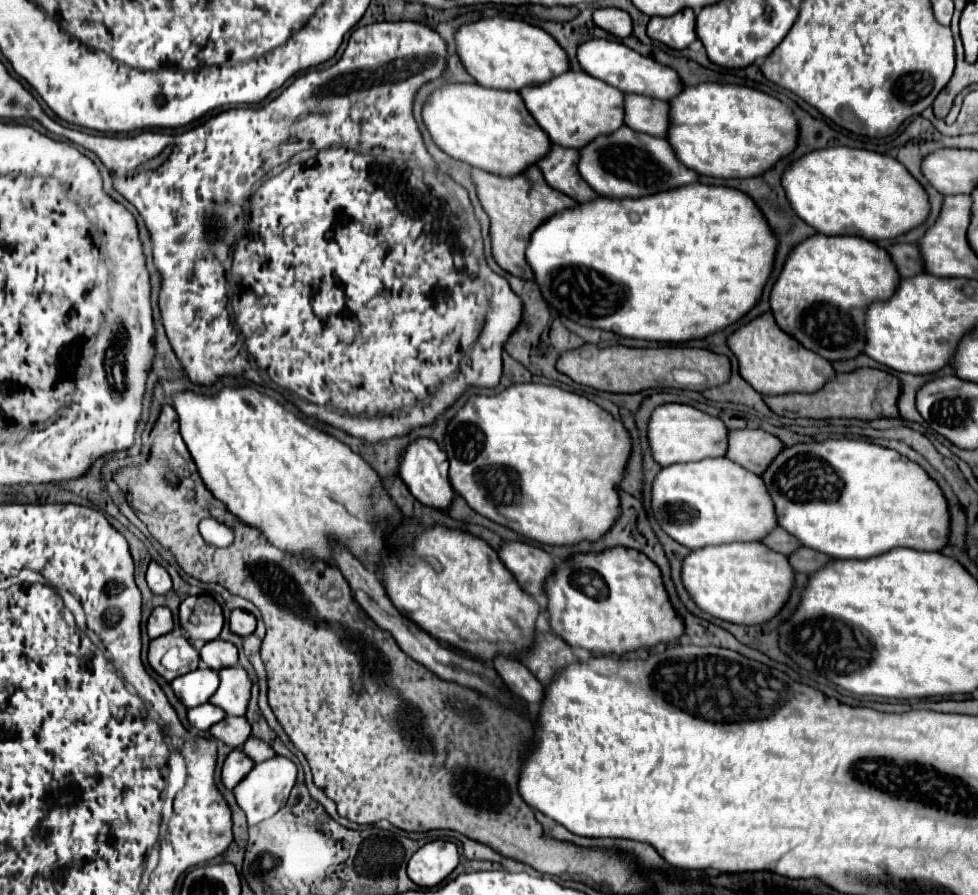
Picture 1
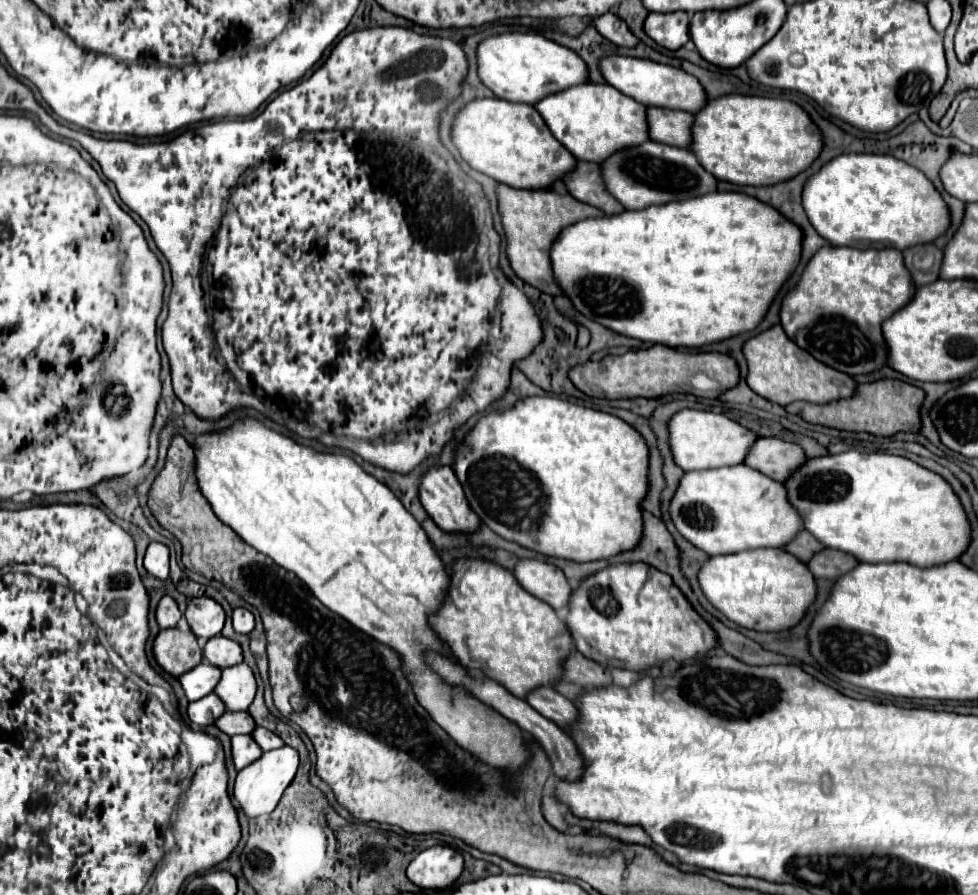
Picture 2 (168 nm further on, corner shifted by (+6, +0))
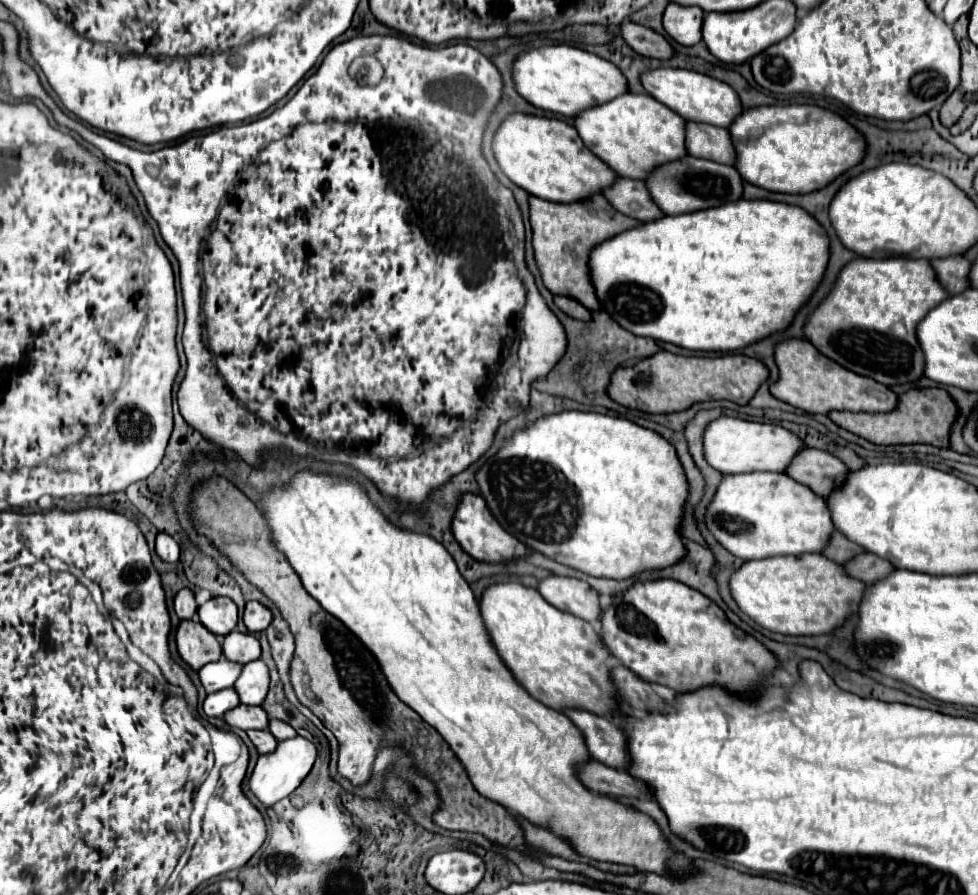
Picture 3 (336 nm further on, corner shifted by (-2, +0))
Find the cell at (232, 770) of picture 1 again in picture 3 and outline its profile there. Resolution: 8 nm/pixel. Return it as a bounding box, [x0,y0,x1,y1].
[246,730,278,754]

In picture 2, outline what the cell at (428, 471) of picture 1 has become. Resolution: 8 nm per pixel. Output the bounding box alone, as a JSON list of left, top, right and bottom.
[420,466,480,532]

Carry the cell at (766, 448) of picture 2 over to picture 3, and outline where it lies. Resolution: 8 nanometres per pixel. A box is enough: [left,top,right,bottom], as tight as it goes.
[786,448,848,498]

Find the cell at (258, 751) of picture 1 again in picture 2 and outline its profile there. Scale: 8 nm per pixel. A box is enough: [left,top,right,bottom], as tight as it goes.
[252,726,284,752]

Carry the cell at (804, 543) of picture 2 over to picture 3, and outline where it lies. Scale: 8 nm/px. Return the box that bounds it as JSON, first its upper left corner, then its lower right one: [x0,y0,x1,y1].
[820,530,864,564]

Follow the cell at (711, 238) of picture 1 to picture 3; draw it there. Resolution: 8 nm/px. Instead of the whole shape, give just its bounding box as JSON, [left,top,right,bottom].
[588,200,828,352]

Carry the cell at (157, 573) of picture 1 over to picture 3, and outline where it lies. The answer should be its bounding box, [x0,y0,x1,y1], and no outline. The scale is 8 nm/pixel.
[156,532,180,564]

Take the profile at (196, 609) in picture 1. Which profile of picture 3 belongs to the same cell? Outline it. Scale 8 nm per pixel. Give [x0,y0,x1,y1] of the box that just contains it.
[198,598,238,634]

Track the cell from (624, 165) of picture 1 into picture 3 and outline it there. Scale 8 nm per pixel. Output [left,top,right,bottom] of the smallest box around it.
[646,156,742,214]

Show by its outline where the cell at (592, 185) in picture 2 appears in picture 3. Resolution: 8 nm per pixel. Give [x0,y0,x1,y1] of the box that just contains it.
[602,176,664,222]

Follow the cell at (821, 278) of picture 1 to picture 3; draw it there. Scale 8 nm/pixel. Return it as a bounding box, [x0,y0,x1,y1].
[804,256,948,386]

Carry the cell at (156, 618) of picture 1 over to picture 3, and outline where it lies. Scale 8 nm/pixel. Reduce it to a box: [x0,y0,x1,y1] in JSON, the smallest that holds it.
[174,588,196,620]

